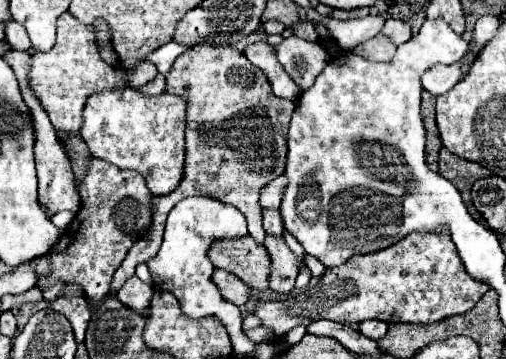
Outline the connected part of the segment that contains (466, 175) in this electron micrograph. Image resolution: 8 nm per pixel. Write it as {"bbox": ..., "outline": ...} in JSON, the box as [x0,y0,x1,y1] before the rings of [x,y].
{"bbox":[438,147,490,197],"outline":[[[444,147],[440,149],[438,167],[440,167],[440,175],[452,181],[462,197],[466,197],[466,189],[470,189],[474,181],[482,177],[490,177],[490,171],[486,167],[480,167],[480,163],[470,163],[462,157],[456,157]]]}

